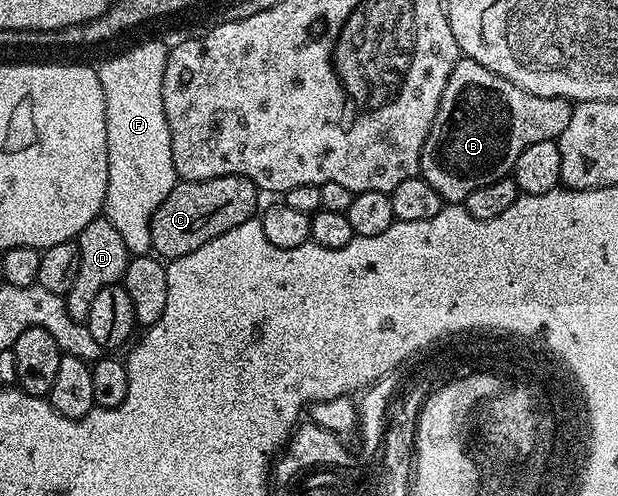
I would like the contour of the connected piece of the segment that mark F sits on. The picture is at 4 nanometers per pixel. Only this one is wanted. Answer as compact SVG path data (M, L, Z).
M152 39L106 60L98 67L106 101L108 146L108 180L102 215L110 221L110 225L114 225L114 229L118 229L132 257L152 251L150 221L158 205L166 201L178 182L170 149L170 127L166 125L162 105L162 81L169 50L169 44Z

